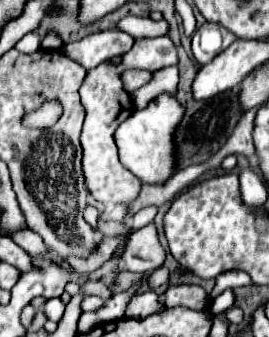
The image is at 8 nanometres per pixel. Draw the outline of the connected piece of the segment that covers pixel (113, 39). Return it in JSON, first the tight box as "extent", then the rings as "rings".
{"extent":[62,29,134,69],"rings":[[[112,29],[112,31],[98,31],[86,35],[80,41],[68,43],[62,47],[62,53],[66,53],[66,57],[80,63],[84,69],[90,69],[102,63],[104,59],[122,55],[126,49],[132,47],[132,43],[134,39],[130,39],[128,33]]]}

